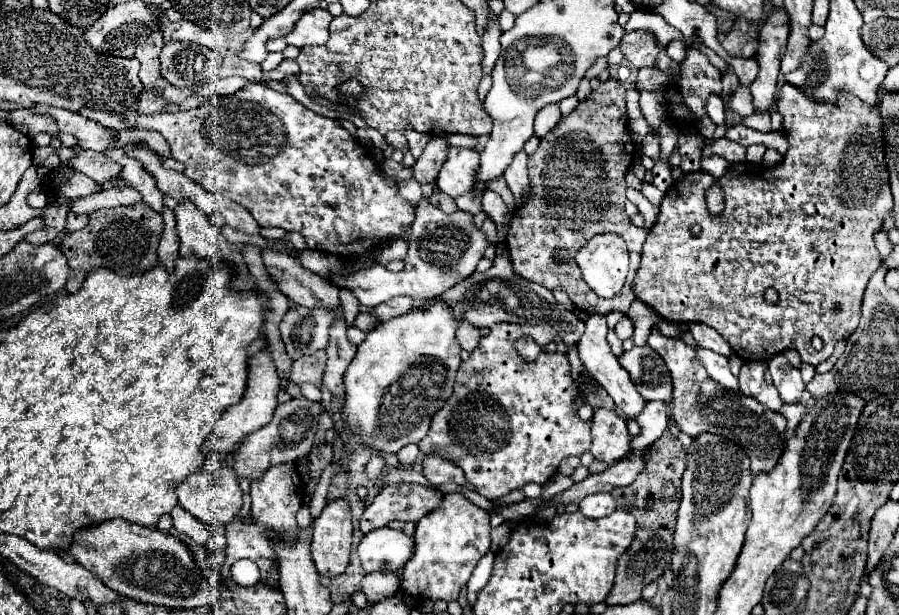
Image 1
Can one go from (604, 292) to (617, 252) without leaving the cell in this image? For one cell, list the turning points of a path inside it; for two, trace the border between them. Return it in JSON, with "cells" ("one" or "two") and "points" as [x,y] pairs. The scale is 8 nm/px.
{"cells":"one","points":[[600,268]]}

